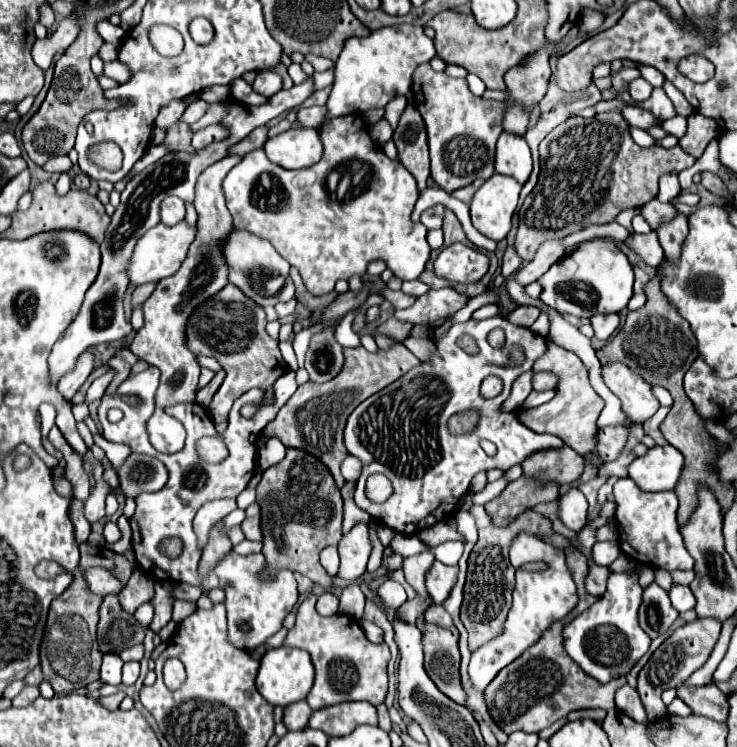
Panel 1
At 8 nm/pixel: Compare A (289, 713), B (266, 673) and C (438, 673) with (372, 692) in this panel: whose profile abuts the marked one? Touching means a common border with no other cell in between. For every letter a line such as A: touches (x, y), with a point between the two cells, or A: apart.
A: touches (308, 705)
B: touches (310, 660)
C: apart

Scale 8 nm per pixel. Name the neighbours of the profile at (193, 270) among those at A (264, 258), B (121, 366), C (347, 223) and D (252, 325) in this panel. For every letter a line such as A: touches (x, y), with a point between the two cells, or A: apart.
A: touches (223, 256)
B: touches (133, 353)
C: touches (225, 194)
D: touches (191, 314)

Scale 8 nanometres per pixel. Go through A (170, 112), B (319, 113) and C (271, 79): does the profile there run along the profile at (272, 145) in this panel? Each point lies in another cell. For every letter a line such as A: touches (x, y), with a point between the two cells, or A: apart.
A: apart
B: touches (310, 128)
C: apart

